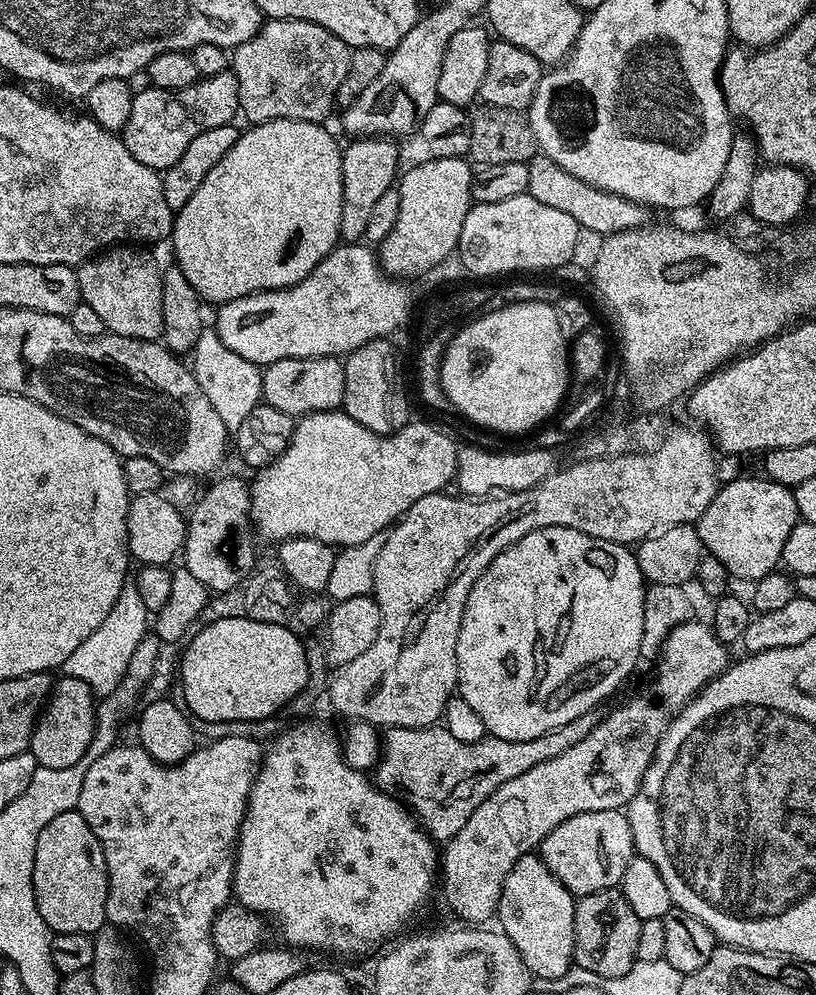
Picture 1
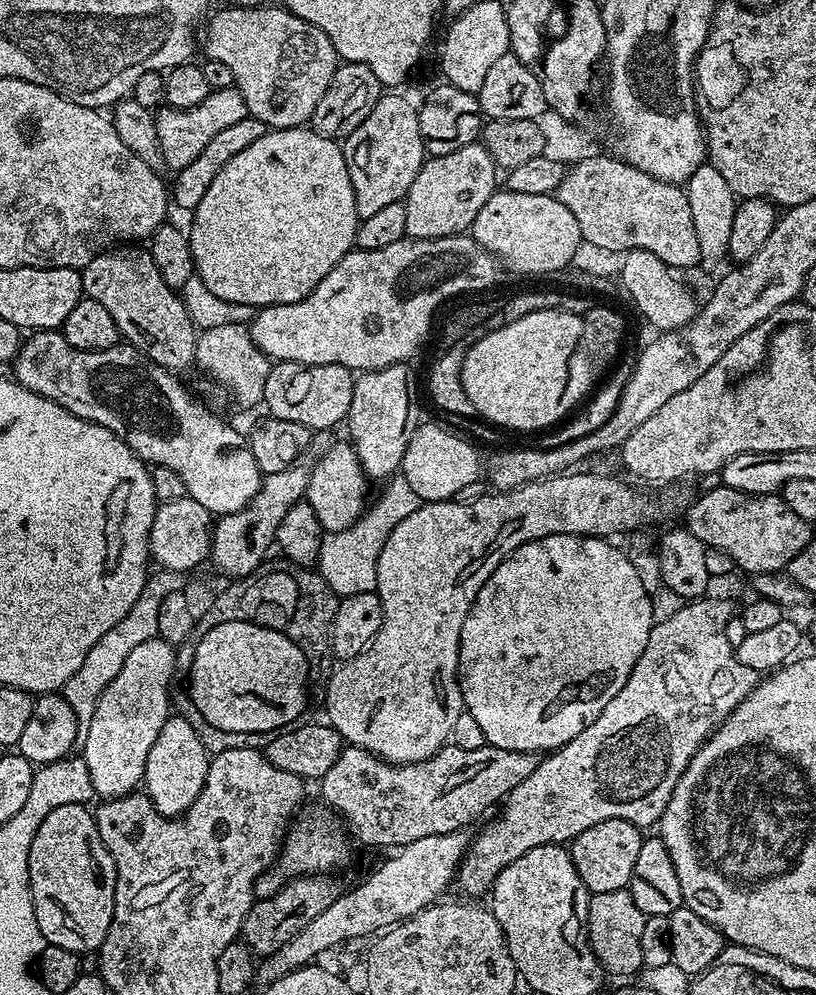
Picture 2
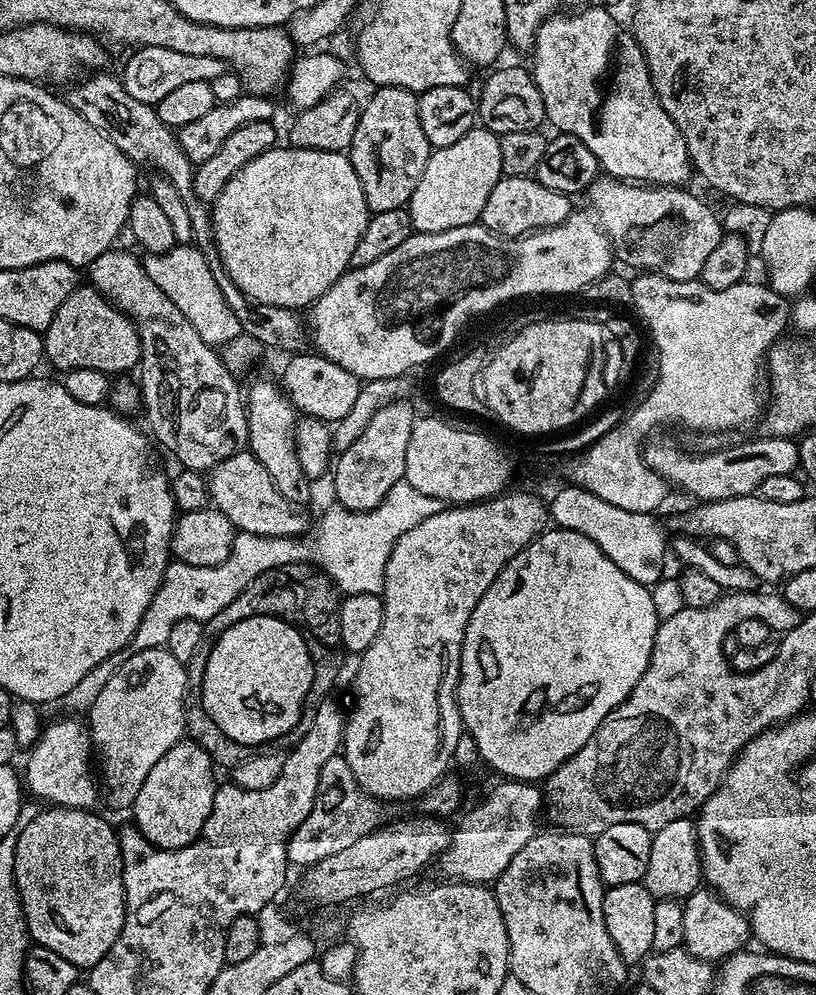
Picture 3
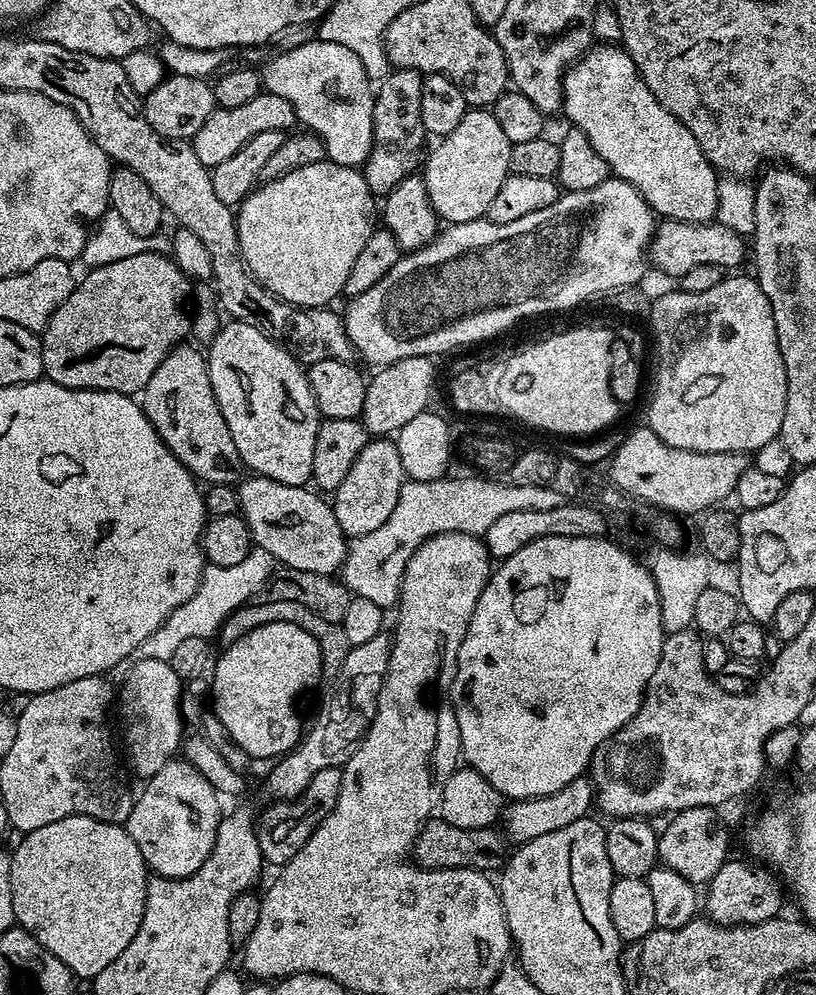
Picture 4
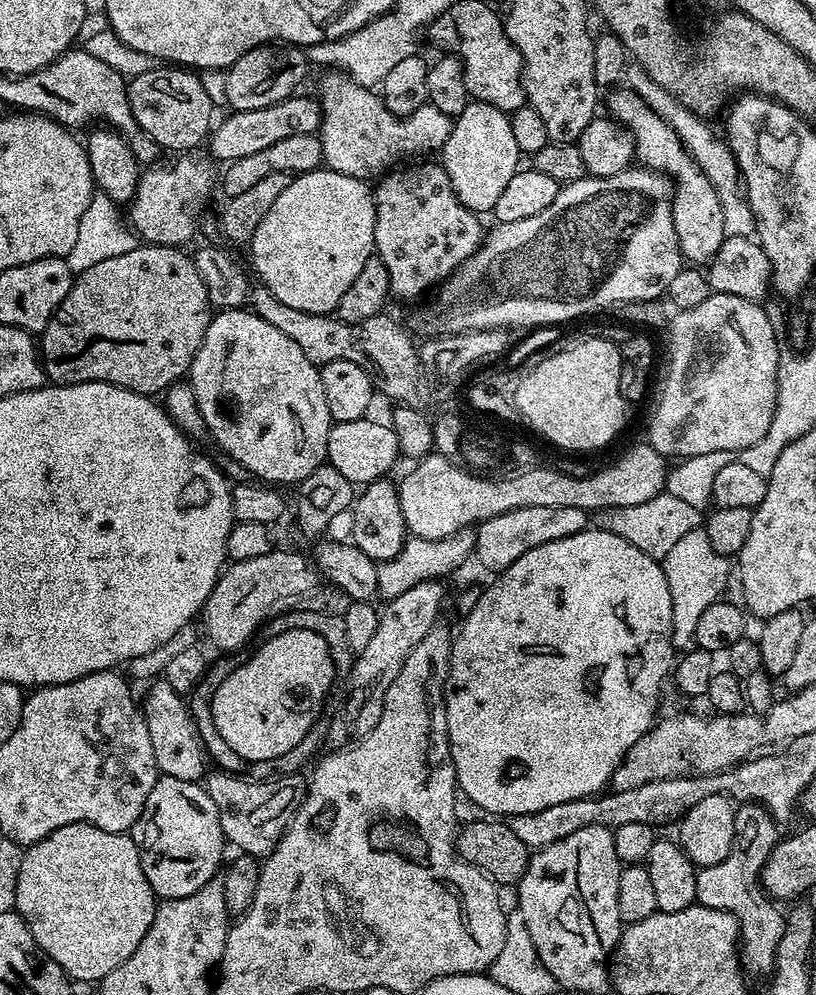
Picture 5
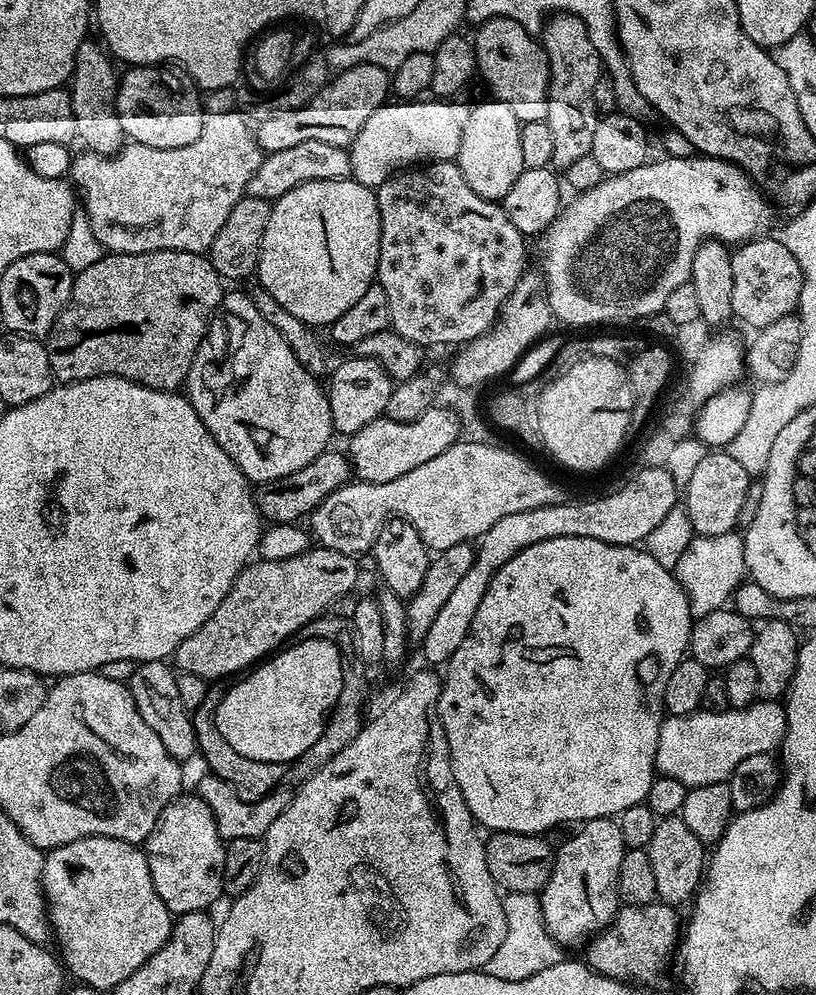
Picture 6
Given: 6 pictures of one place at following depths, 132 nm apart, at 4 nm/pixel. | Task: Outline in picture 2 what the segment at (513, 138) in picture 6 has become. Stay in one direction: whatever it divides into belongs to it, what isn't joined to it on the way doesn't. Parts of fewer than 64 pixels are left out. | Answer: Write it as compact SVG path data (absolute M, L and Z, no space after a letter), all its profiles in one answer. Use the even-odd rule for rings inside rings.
M480 142L467 144L450 154L428 156L424 165L418 170L418 178L414 178L408 195L402 201L406 210L407 235L413 240L429 240L467 233L472 227L474 218L478 218L478 210L482 210L482 206L486 206L493 192L497 191L496 175L498 175L497 166Z

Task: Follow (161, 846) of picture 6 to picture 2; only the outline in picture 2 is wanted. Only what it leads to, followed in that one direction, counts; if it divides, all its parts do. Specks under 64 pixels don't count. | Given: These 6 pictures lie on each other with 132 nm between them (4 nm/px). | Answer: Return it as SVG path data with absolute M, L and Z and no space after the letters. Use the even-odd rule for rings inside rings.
M169 715L146 757L143 791L163 816L183 816L185 810L194 802L194 798L198 798L198 794L202 792L209 759L210 753L202 746L194 726L190 726L190 722L186 722L182 715Z

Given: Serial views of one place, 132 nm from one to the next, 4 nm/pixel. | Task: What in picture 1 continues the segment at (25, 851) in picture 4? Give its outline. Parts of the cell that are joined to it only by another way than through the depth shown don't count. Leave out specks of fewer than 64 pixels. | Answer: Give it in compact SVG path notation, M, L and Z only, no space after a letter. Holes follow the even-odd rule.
M75 810L58 814L46 830L38 834L38 846L34 850L34 898L38 902L38 914L53 933L95 934L105 927L106 898L108 897L108 871L106 858L94 830L86 826L86 818Z

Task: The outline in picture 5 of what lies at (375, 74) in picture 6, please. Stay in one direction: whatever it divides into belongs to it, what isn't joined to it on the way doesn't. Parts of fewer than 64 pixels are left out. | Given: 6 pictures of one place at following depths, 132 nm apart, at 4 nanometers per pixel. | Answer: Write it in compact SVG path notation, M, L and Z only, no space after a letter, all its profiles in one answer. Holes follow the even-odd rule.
M297 94L274 106L262 106L258 110L229 111L224 121L213 127L207 141L209 148L218 159L231 162L246 158L258 150L269 147L282 138L291 138L294 134L316 134L320 130L320 101L315 95Z

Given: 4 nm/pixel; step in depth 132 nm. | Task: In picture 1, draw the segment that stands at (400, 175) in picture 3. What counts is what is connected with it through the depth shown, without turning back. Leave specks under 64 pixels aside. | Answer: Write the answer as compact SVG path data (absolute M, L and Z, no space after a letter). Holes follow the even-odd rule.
M365 136L353 139L352 144L344 144L342 158L342 226L340 239L344 242L364 240L370 213L381 194L386 194L398 180L401 171L400 152L396 149L397 141L382 136Z

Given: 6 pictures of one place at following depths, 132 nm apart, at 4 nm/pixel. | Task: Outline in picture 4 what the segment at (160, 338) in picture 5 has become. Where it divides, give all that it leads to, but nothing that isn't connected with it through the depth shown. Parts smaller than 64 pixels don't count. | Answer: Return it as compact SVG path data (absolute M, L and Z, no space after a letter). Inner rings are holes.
M154 252L131 255L130 258L121 258L118 262L98 266L84 273L86 273L84 277L81 275L77 279L76 289L70 294L70 298L66 298L66 302L62 302L62 306L58 306L58 310L54 310L50 322L42 333L40 345L42 346L44 376L58 386L91 388L98 392L117 392L123 396L135 397L137 394L143 393L144 387L150 382L150 378L154 378L154 370L158 370L158 366L162 366L162 362L171 354L172 349L185 343L186 337L189 335L190 308L188 310L187 306L184 305L188 300L189 277L184 275L184 271L176 265L176 261L172 259L171 255Z

